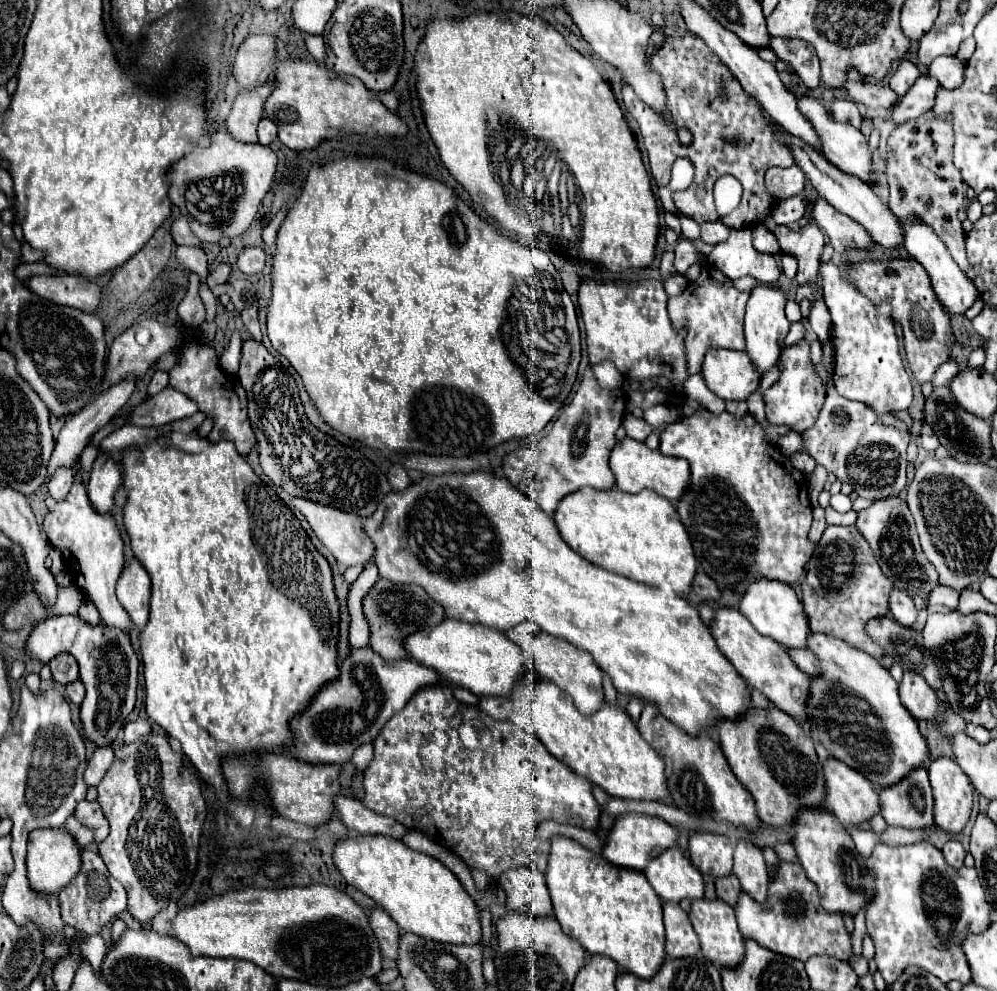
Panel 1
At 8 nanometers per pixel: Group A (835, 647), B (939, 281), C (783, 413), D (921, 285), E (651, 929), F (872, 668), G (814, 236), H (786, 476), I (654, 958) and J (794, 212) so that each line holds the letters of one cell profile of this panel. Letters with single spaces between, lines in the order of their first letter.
A F
B
C
D
E I
G
H
J

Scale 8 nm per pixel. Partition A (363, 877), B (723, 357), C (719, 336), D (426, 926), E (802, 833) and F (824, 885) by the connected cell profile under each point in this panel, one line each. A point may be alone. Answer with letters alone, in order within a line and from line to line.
A D
B
C
E F

